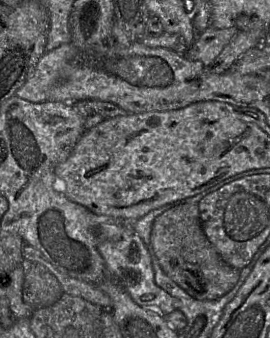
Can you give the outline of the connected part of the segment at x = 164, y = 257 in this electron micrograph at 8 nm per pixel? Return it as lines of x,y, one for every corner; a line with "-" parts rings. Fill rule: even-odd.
196,203
176,205
156,217
150,240
164,273
197,300
218,299
238,282
240,270
228,265
206,237

